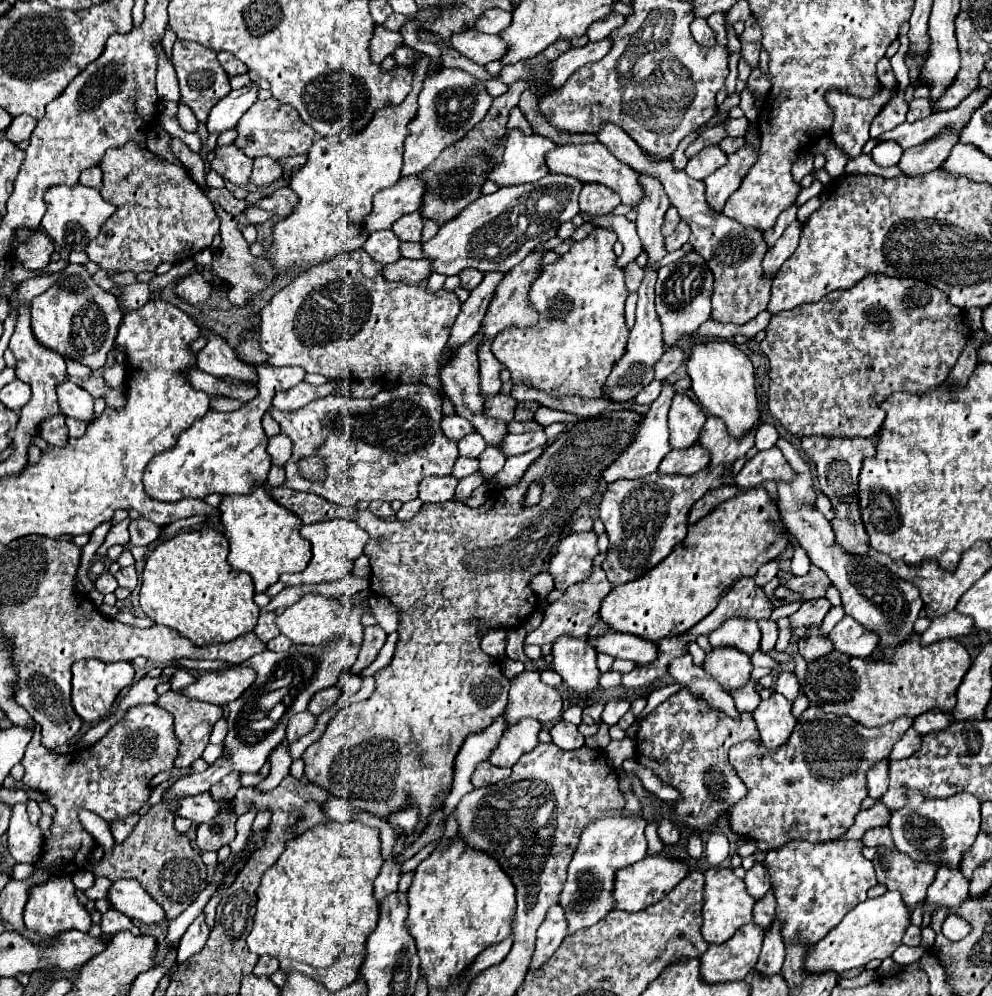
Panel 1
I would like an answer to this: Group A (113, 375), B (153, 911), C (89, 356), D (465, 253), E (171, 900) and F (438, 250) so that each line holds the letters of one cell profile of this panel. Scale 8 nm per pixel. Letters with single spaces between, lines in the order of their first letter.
A
B
C
D F
E

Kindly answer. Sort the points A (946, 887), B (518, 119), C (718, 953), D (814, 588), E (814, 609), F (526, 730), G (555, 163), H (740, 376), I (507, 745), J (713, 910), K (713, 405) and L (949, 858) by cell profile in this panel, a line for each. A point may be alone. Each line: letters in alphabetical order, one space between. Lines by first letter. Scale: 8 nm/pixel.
A
B
C
D
E
F I
G
H K
J
L

